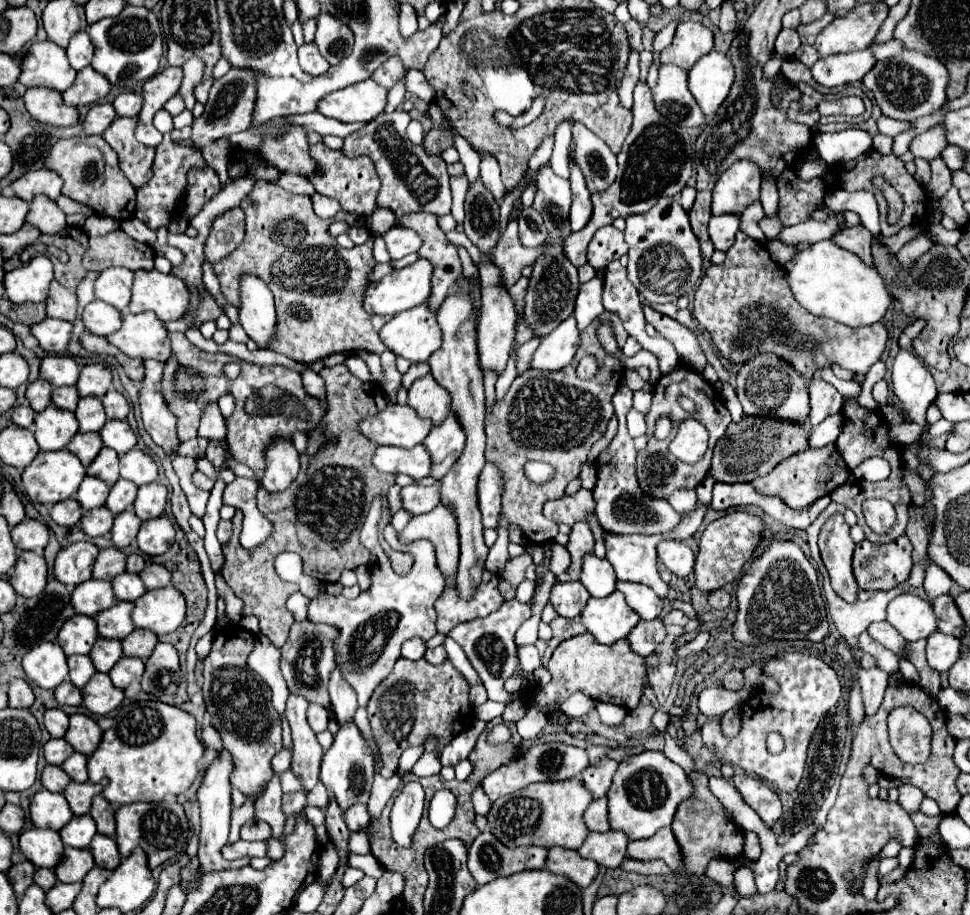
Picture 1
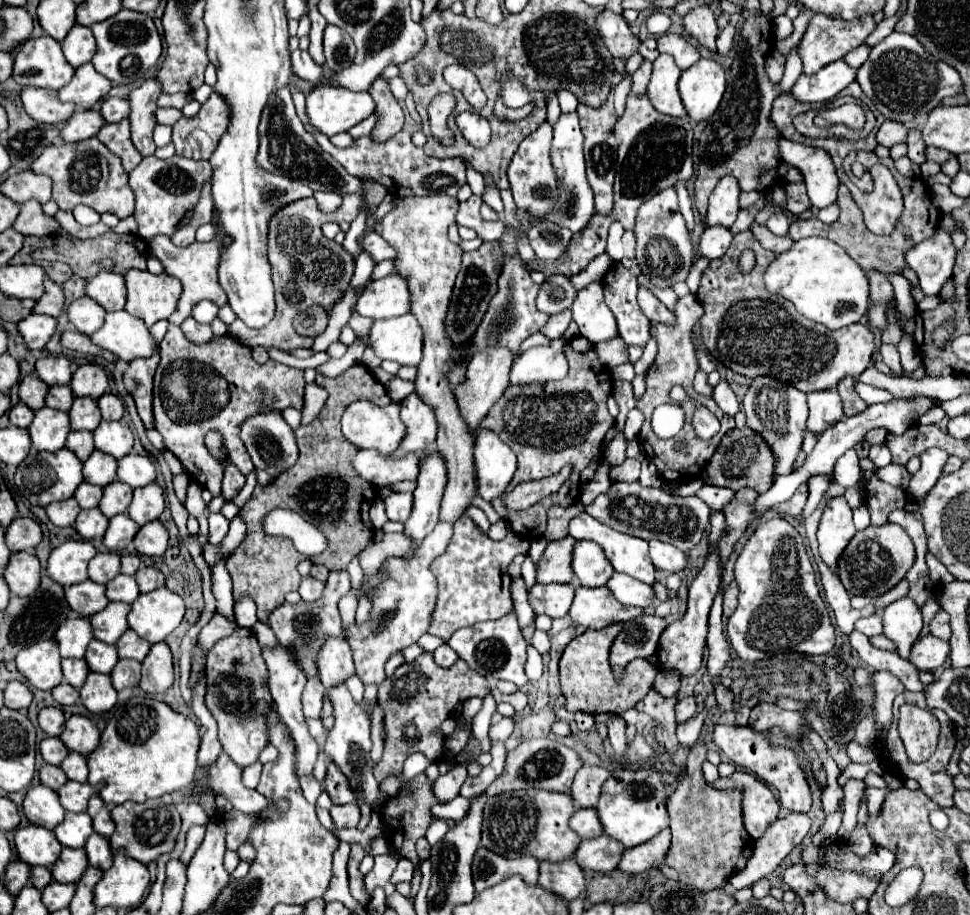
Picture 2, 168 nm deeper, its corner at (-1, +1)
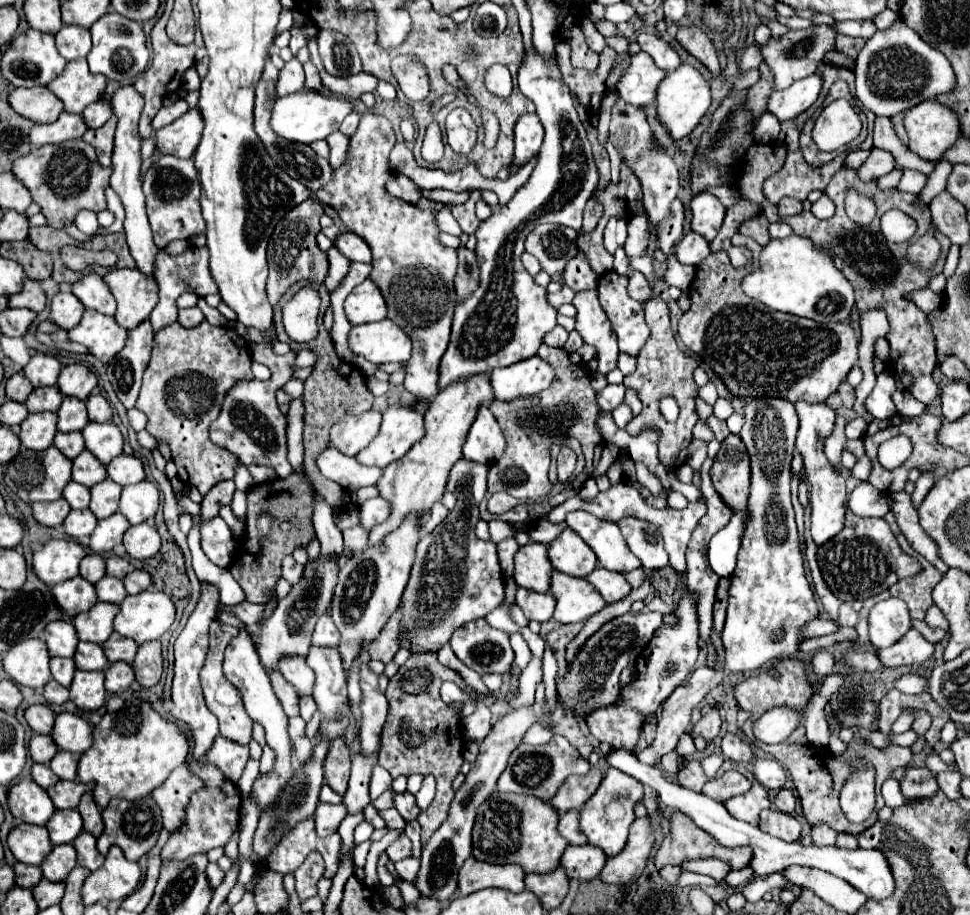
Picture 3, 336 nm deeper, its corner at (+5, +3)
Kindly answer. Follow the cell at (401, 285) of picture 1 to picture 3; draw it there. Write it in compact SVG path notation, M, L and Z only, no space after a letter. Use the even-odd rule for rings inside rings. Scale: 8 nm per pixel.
M364 281L356 285L356 289L352 289L352 293L346 297L344 309L350 325L362 325L362 323L386 319L384 297L380 289L372 285L372 281Z

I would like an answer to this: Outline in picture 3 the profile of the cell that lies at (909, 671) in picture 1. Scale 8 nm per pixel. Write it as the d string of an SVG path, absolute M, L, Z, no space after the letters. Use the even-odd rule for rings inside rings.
M886 599L876 603L868 615L868 631L870 643L876 649L884 649L894 645L906 631L910 631L910 613L904 601Z

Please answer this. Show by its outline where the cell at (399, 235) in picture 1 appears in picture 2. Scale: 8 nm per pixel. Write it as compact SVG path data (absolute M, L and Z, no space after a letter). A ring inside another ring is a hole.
M372 231L364 237L364 251L368 251L374 257L374 261L384 261L384 259L396 257L394 247L390 247L386 243L386 239L382 239L382 235L378 235L376 231Z

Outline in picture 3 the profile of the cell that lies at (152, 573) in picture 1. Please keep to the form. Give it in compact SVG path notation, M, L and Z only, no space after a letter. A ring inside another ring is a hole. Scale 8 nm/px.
M134 569L124 577L124 587L126 587L128 595L136 595L136 593L142 593L144 589L152 587L152 579L144 569Z

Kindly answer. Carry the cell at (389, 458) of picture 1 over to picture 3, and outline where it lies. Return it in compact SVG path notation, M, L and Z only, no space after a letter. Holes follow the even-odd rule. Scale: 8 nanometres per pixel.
M334 447L324 449L318 455L316 465L326 479L336 481L346 491L356 491L358 487L374 485L382 477L380 467L364 467L354 457L342 455Z

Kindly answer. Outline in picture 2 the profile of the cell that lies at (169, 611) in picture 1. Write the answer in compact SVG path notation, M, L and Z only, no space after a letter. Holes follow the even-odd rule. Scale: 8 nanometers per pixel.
M160 587L138 595L128 613L128 625L148 643L160 643L170 635L184 617L184 601L170 589Z

